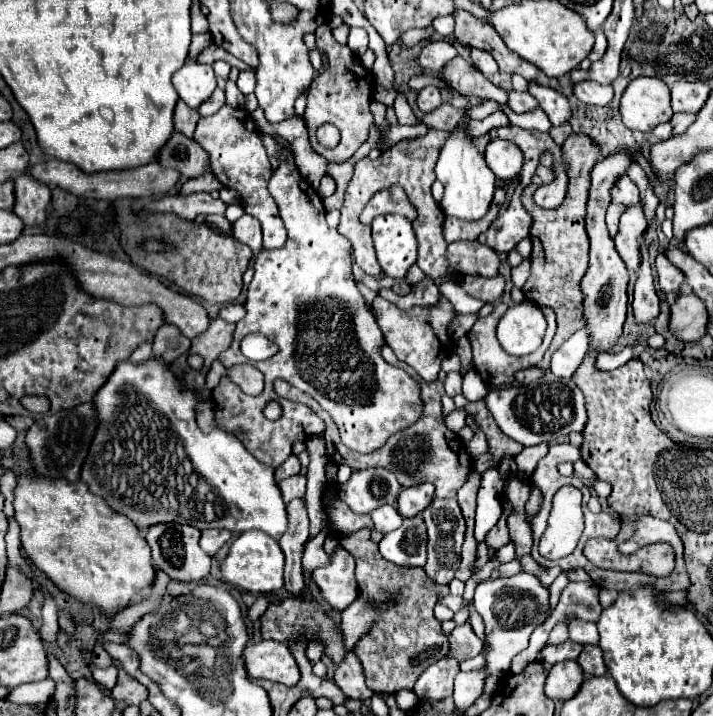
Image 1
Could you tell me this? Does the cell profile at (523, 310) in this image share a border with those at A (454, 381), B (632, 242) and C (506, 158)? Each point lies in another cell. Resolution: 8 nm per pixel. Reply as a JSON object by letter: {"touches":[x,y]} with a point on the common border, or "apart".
{"A":"apart","B":"apart","C":"apart"}

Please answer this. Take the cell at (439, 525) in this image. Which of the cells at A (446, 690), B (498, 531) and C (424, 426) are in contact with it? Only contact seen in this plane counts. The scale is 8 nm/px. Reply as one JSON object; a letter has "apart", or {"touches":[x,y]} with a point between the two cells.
{"A":"apart","B":"apart","C":{"touches":[444,497]}}

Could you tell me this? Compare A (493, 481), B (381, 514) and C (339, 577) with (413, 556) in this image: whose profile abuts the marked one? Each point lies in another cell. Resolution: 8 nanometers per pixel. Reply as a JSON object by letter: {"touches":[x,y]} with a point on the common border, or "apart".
{"A":"apart","B":{"touches":[395,528]},"C":"apart"}

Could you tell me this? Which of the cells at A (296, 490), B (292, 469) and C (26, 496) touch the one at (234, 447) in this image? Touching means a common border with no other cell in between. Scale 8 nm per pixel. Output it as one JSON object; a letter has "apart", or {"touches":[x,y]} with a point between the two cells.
{"A":{"touches":[281,493]},"B":{"touches":[274,475]},"C":{"touches":[110,505]}}

